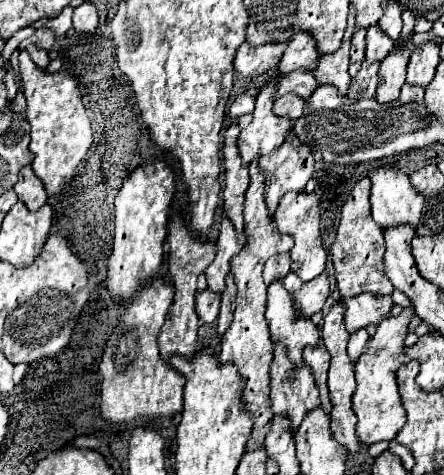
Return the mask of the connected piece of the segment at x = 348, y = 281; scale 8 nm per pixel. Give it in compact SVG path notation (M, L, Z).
M362 178L348 196L346 204L342 206L336 242L330 248L330 260L334 264L340 296L352 298L362 292L372 292L378 296L392 294L394 288L392 284L388 284L388 278L382 272L384 270L382 256L384 256L384 232L370 216L370 180Z

